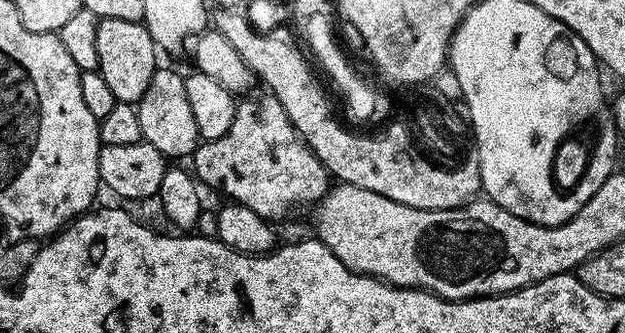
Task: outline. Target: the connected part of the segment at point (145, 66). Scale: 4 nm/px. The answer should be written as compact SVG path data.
M123 18L99 19L97 36L99 66L97 71L103 74L111 94L115 94L118 104L136 105L147 94L151 78L157 72L159 49L151 34L142 22L123 22Z

